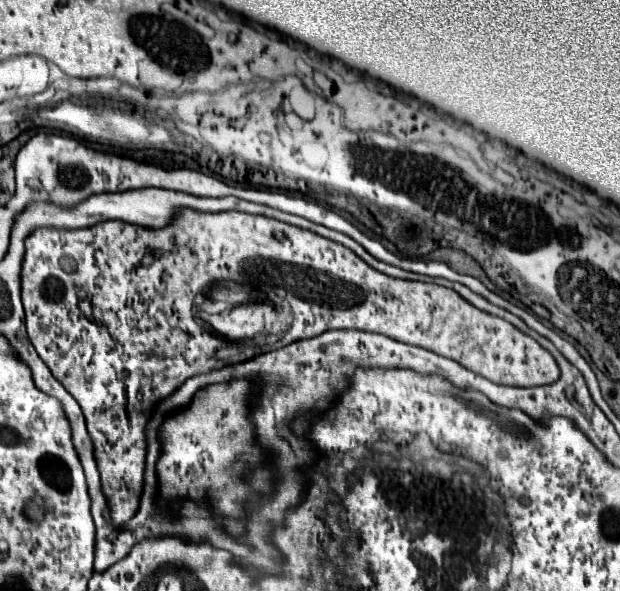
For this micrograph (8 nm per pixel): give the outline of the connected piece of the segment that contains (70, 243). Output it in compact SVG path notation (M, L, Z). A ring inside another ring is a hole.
M180 209L174 211L172 221L162 229L148 229L124 221L104 221L86 229L38 227L24 241L22 261L22 303L26 311L28 335L52 375L60 379L60 383L84 411L102 479L102 491L114 525L130 521L140 507L146 465L144 431L156 403L180 389L186 379L230 365L230 361L220 361L214 357L222 347L222 341L216 335L204 339L204 327L198 325L192 311L194 297L210 287L212 281L238 281L238 285L244 289L272 289L280 299L288 301L294 313L286 335L270 335L266 343L262 339L254 339L254 345L240 345L238 359L242 361L264 351L280 349L298 339L316 337L328 329L364 329L388 335L402 343L438 351L440 355L456 359L464 367L478 371L478 375L484 375L494 383L532 387L556 383L560 379L558 363L542 345L506 319L480 311L456 291L432 283L388 277L366 265L348 247L264 215L248 215L242 211L204 213L196 209ZM64 259L72 259L76 267L72 271L64 269ZM80 297L92 301L96 321L88 321L80 313Z

